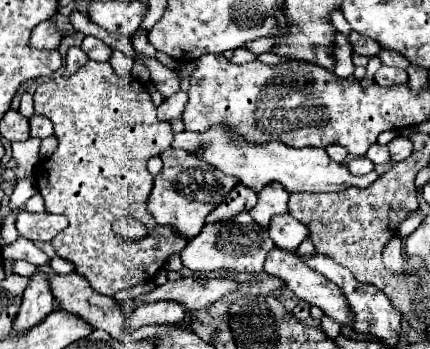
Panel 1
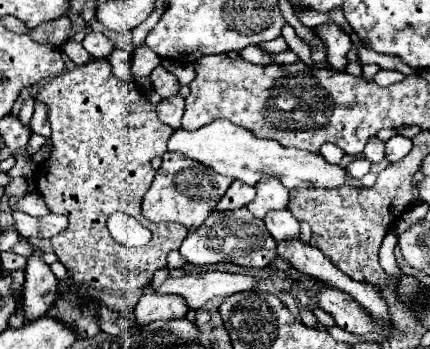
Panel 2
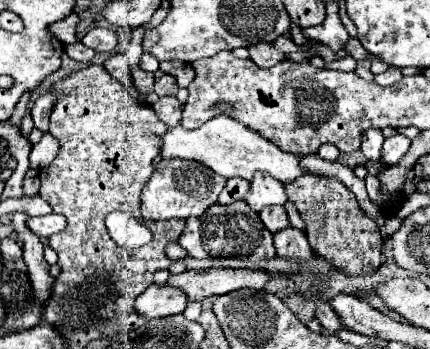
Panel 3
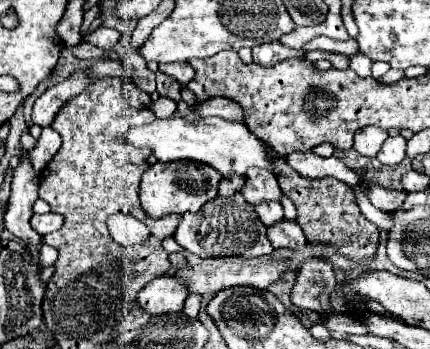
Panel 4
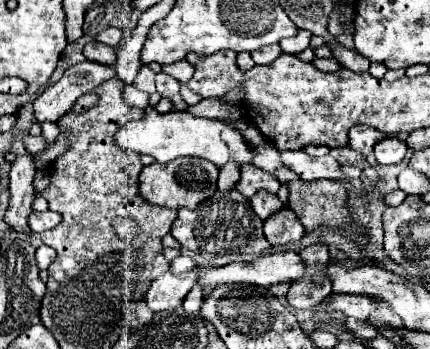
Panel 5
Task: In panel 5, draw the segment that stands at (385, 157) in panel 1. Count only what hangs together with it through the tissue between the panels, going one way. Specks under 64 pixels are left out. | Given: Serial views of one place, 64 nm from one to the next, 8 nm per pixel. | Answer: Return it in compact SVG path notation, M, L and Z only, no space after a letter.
M364 124L352 128L352 132L348 132L348 136L350 136L350 148L356 150L356 152L360 152L362 156L368 156L374 150L374 146L380 140L386 138L384 132L380 132L376 128L368 128Z

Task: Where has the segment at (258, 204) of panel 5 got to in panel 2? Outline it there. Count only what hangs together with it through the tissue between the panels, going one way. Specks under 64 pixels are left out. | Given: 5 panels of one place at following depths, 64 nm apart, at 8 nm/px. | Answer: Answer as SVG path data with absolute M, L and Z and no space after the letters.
M288 210L268 212L264 224L276 242L288 242L300 238L300 222Z

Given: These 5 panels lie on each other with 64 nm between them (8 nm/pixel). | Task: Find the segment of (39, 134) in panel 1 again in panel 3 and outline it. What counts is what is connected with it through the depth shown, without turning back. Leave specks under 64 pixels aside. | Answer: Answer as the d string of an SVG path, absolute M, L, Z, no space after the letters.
M42 94L36 98L32 106L32 120L40 132L48 132L48 118L52 112L52 104L54 104L52 94Z

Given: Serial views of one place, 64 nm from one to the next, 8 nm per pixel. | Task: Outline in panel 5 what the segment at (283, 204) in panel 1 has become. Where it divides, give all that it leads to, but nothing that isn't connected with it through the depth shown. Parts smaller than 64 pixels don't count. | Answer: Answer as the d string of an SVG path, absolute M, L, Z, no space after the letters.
M248 164L248 168L242 168L240 172L242 172L242 180L240 180L240 184L236 186L236 190L238 190L242 196L246 196L248 200L250 200L254 194L258 194L258 192L278 194L280 182L278 182L272 174L260 170L260 168L252 166L252 164Z

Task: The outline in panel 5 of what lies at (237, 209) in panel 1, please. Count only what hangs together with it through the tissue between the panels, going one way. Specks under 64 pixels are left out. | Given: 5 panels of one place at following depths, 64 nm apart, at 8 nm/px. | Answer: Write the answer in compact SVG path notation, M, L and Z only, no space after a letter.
M228 164L228 168L220 170L218 192L222 192L222 194L230 192L230 190L236 188L238 182L240 182L240 168L236 168L236 164Z

